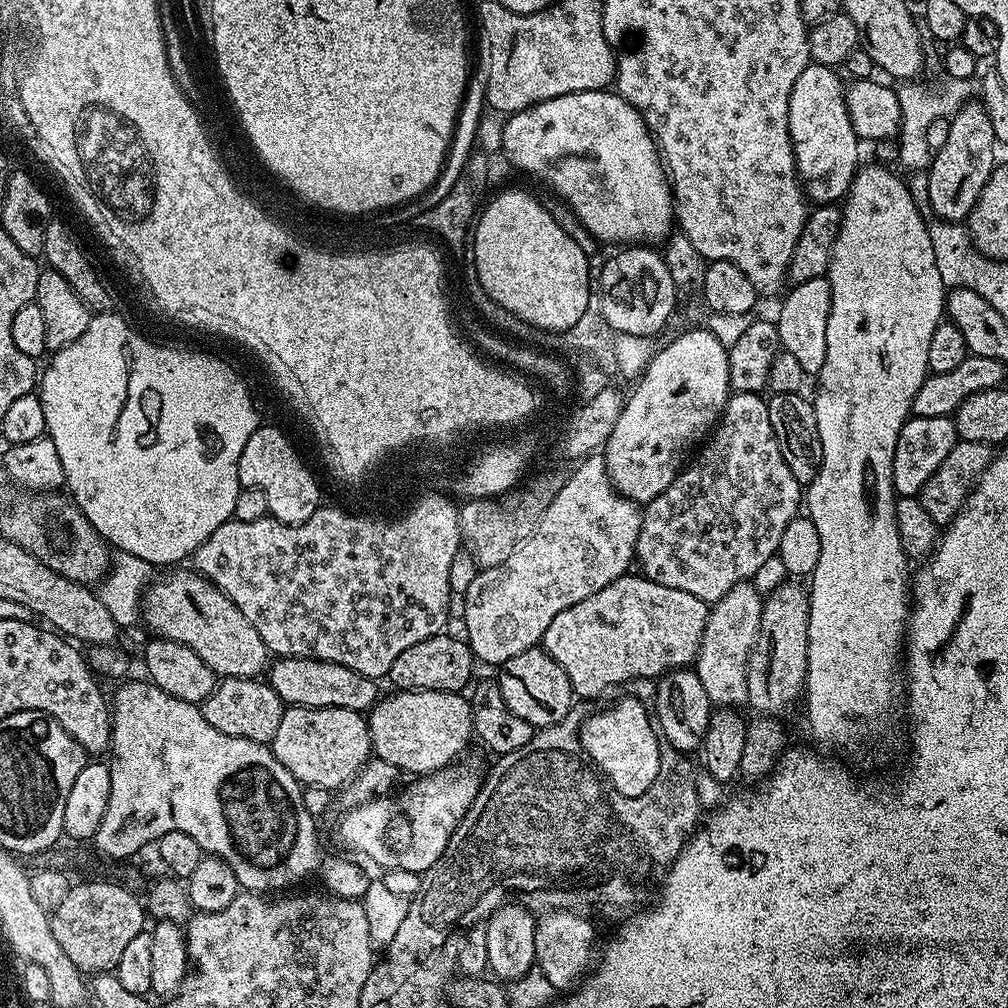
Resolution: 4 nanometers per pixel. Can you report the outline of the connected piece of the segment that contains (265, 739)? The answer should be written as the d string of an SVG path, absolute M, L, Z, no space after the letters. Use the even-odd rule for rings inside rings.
M225 676L217 683L210 698L199 705L199 710L214 730L222 730L222 734L230 734L230 738L246 738L250 742L271 745L274 734L278 734L285 707L284 700L278 698L263 679Z

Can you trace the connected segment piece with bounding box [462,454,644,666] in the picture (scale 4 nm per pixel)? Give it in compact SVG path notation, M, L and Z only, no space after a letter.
M589 454L583 457L573 468L576 469L572 473L567 473L564 485L558 491L557 497L550 503L550 506L546 507L546 512L542 514L536 532L530 534L524 542L518 545L517 549L504 562L489 568L480 568L476 573L474 582L470 582L470 590L462 593L465 632L463 632L463 635L472 648L473 656L481 665L493 664L493 666L499 666L506 663L510 658L514 658L514 654L522 654L522 650L537 647L544 639L546 626L550 626L550 622L554 622L554 618L558 618L558 614L562 614L562 610L570 610L570 606L582 602L582 598L590 598L590 594L598 594L598 590L602 590L602 586L610 586L610 582L614 582L619 576L625 575L631 569L628 568L631 564L633 567L638 534L644 521L641 505L634 503L630 498L626 498L616 491L616 487L612 485L612 479L608 476L608 467L603 455Z

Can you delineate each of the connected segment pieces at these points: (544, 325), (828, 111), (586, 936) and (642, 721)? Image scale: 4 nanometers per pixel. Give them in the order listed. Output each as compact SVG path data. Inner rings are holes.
M500 192L490 200L483 205L475 221L474 237L470 242L470 253L477 263L478 278L486 294L538 328L554 333L566 331L582 318L594 296L588 274L588 255L570 234L566 234L566 230L562 230L562 226L558 226L547 207L539 204L530 193Z
M810 62L806 70L798 74L798 82L794 82L794 90L790 92L788 125L796 175L804 185L809 201L816 206L843 201L862 164L862 141L850 120L844 97L846 84L840 81L839 75L841 73L836 68Z
M548 910L543 914L545 915L544 917L540 916L537 919L536 929L534 930L535 965L541 968L543 974L546 974L547 981L550 982L550 986L555 990L575 989L580 981L584 979L589 969L593 967L594 957L598 952L598 944L596 948L596 928L591 924L593 921L587 915L578 912Z
M627 695L622 698L620 712L606 716L598 715L584 730L584 742L591 754L614 778L618 788L626 794L640 794L656 774L656 761L659 760L659 735L643 704Z

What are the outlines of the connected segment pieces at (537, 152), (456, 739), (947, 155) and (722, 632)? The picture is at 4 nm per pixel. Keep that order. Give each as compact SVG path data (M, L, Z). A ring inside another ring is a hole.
M601 90L598 92L575 92L566 94L558 98L542 100L539 104L530 106L521 112L511 113L504 120L504 146L503 151L508 152L508 160L516 168L521 168L524 172L529 172L532 176L537 176L540 180L545 180L553 188L555 195L559 199L565 200L574 210L574 214L594 234L597 241L608 244L620 244L616 246L636 246L643 242L648 246L659 245L659 240L667 241L674 232L674 197L672 195L672 185L668 182L668 173L664 170L664 165L660 158L660 150L656 146L656 140L652 137L652 131L645 124L640 116L640 111L630 102L626 102L615 91Z
M399 690L391 694L377 699L366 716L375 759L390 762L404 774L433 773L455 761L468 739L473 739L472 706L467 695Z
M965 103L950 117L950 138L938 150L928 165L929 206L939 219L953 222L967 221L972 207L978 202L990 174L996 169L998 157L992 153L997 147L994 126L984 110L983 103Z
M745 582L733 586L721 600L709 607L706 630L702 632L694 671L698 674L698 682L702 682L706 694L712 699L713 705L733 710L747 705L748 659L758 642L763 605L762 593L752 583Z

